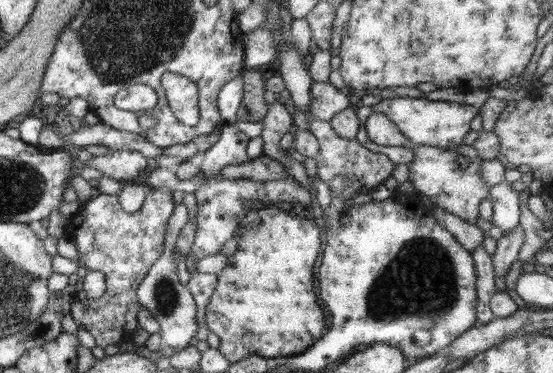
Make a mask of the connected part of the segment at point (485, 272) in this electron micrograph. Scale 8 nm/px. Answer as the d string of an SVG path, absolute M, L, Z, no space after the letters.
M483 246L475 247L471 252L475 261L475 270L478 274L478 323L488 324L495 319L490 308L491 298L496 291L496 276L490 254Z

